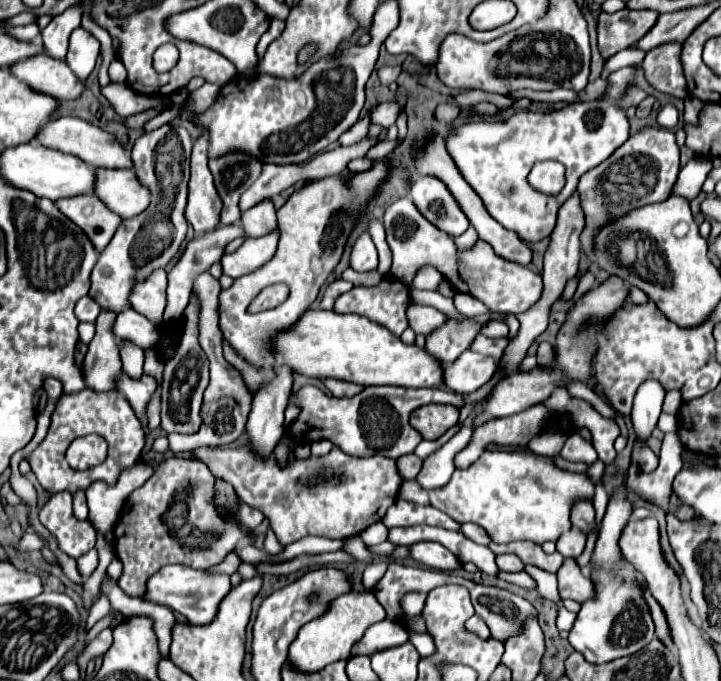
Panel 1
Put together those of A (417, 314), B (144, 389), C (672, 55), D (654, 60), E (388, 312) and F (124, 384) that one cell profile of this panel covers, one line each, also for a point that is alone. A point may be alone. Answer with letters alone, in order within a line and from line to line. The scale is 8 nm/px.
A
B F
C D
E

